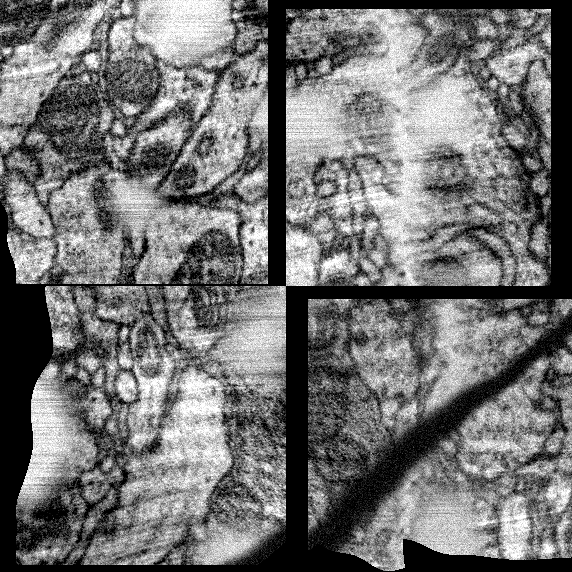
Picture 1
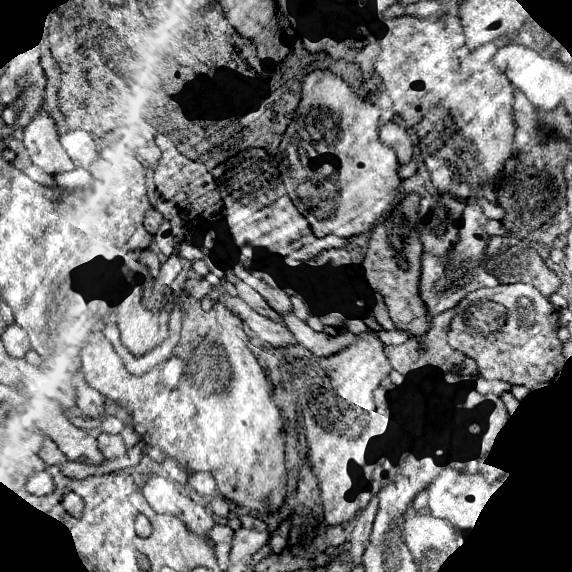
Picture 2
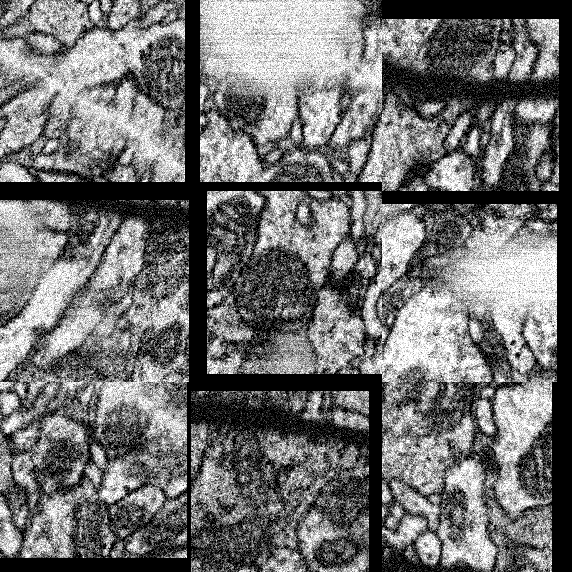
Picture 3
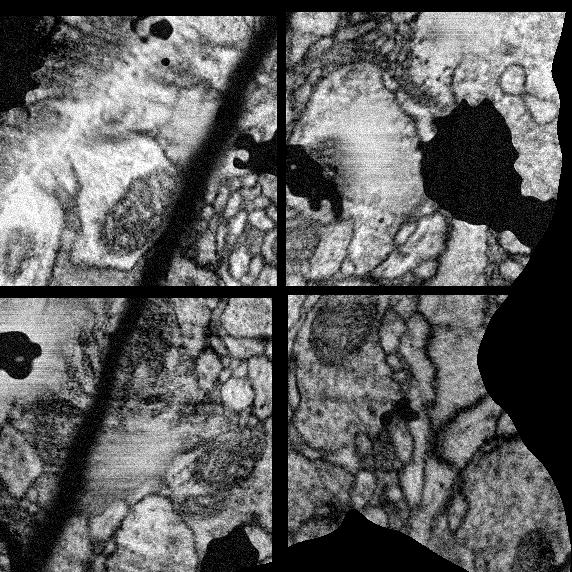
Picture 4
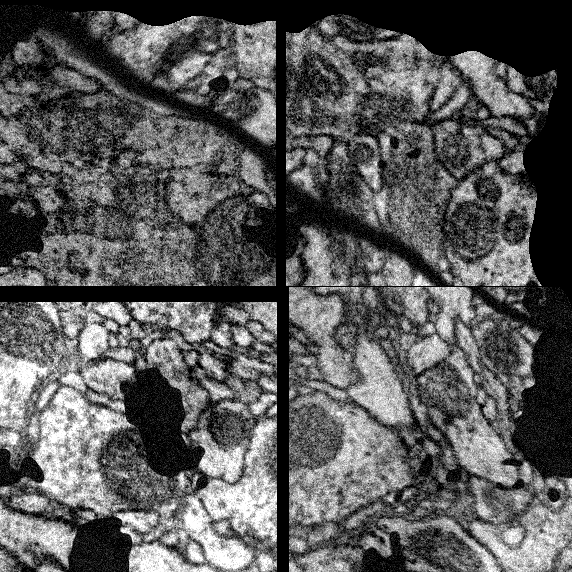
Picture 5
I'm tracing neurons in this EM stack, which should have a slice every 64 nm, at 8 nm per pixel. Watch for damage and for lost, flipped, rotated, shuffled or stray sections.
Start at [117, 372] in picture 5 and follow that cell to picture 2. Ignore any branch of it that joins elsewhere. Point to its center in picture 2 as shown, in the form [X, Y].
[46, 152]

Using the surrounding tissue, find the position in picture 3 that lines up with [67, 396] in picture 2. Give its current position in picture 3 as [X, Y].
[366, 127]

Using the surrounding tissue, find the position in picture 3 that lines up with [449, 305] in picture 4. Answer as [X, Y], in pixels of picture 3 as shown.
[544, 31]

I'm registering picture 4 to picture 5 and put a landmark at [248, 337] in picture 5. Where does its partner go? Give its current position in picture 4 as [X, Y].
[198, 233]

